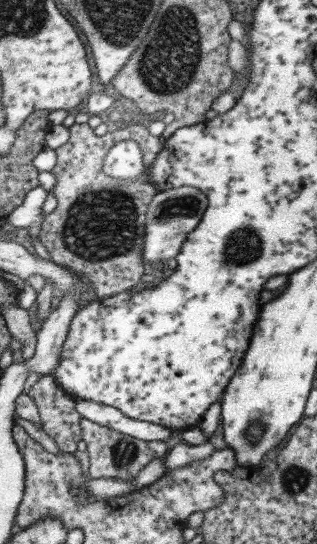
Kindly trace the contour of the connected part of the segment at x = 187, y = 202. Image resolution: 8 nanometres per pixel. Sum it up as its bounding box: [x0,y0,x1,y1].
[144,186,207,268]

